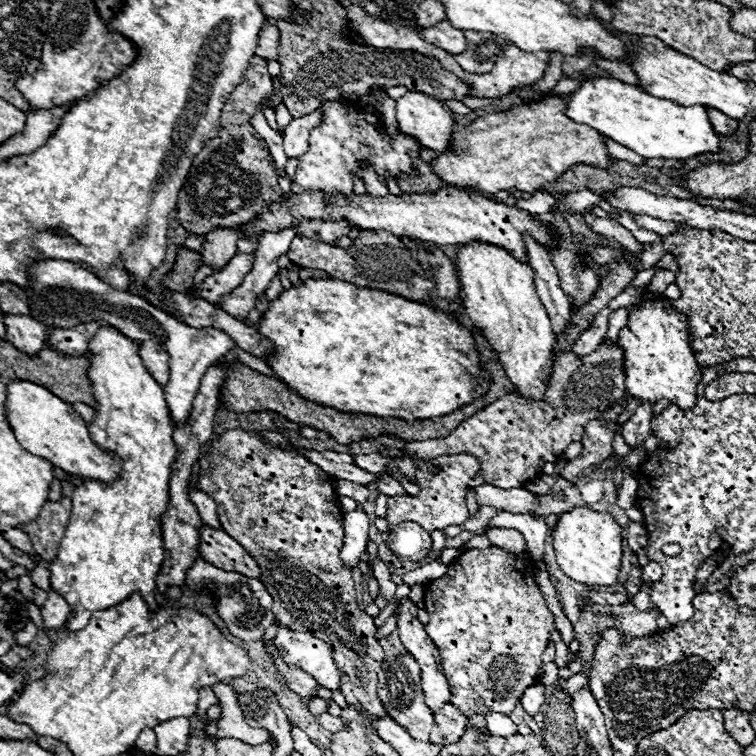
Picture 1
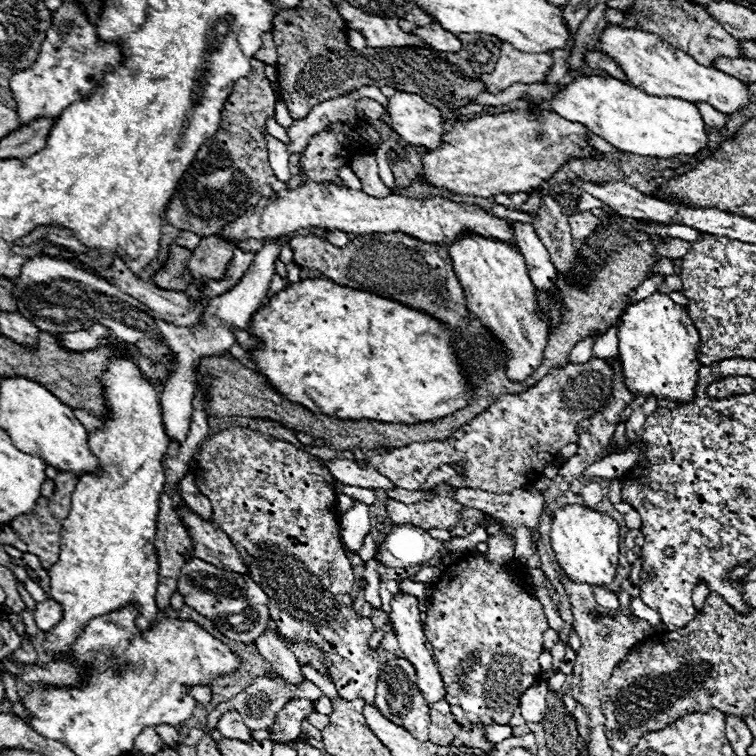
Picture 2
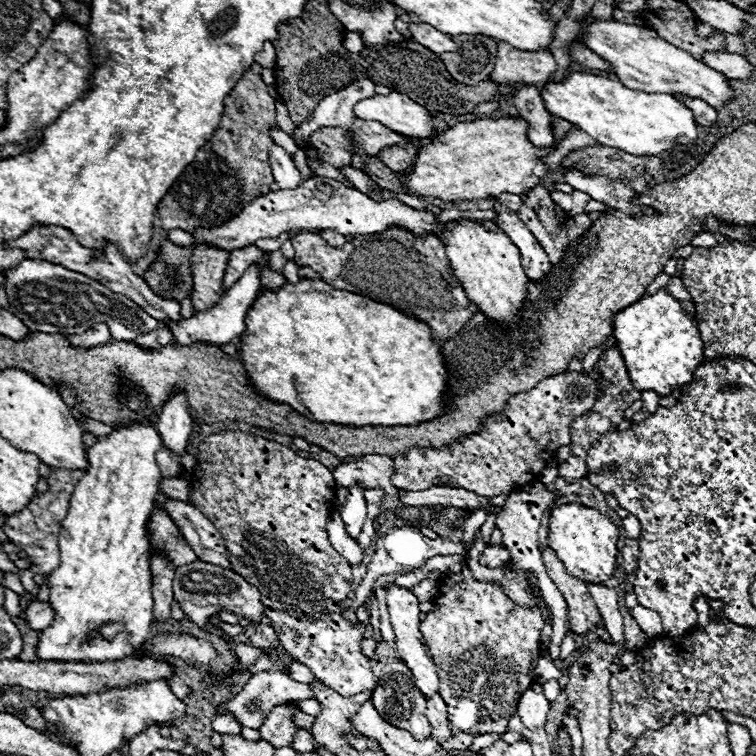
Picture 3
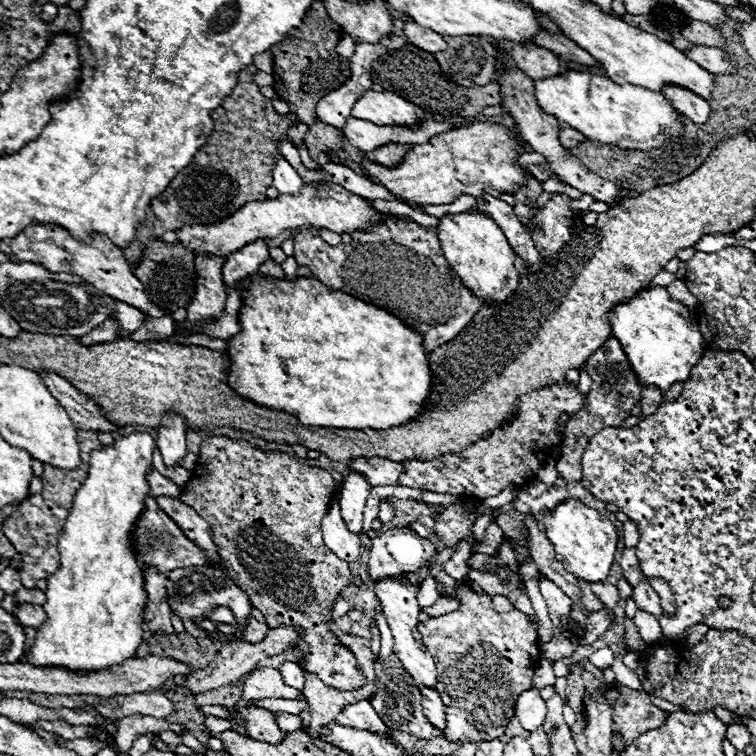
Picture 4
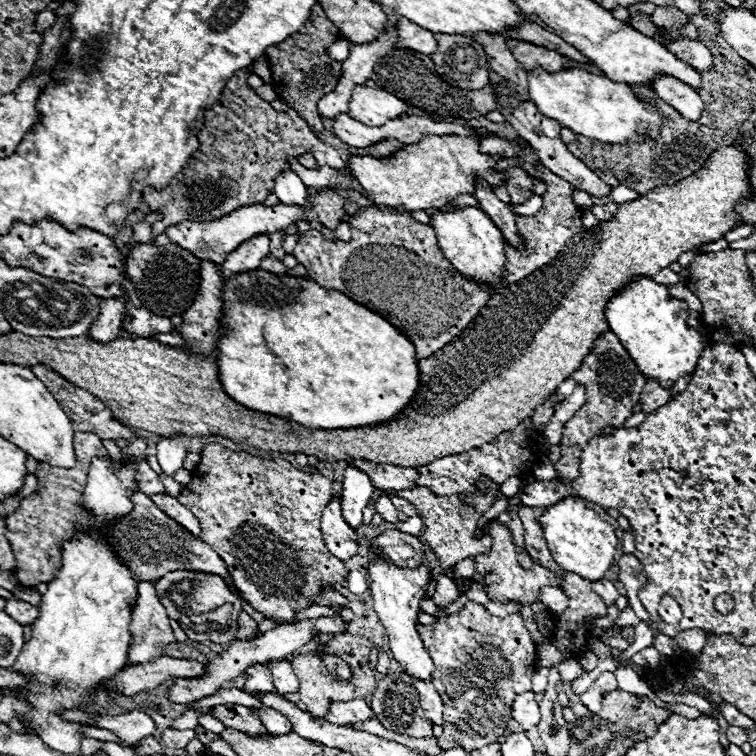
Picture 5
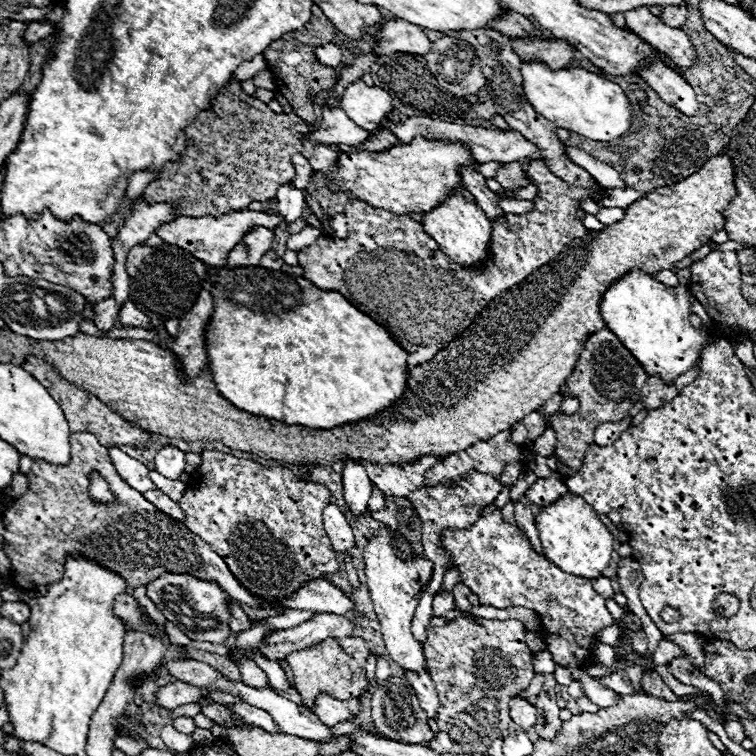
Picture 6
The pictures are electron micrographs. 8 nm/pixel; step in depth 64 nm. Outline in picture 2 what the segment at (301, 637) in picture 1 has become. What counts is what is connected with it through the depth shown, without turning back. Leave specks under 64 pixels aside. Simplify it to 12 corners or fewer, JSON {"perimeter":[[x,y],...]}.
{"perimeter":[[308,644],[288,646],[300,664],[326,676],[324,654]]}

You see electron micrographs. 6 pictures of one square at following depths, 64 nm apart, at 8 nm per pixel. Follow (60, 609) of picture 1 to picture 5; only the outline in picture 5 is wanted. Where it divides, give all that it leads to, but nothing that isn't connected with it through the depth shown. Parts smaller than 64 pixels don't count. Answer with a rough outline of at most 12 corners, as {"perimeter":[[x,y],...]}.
{"perimeter":[[14,600],[4,612],[16,622],[32,624],[38,618],[36,606]]}

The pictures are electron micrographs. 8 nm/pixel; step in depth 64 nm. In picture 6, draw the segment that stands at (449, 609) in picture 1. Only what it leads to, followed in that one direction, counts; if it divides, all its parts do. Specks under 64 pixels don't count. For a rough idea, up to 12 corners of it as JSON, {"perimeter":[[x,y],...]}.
{"perimeter":[[454,618],[424,644],[430,748],[484,754],[534,678],[518,620]]}

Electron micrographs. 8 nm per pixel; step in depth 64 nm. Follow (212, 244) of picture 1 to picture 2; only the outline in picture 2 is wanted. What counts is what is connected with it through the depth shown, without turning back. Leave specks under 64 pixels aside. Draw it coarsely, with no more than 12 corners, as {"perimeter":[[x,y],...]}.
{"perimeter":[[206,236],[188,262],[192,278],[222,280],[236,246]]}

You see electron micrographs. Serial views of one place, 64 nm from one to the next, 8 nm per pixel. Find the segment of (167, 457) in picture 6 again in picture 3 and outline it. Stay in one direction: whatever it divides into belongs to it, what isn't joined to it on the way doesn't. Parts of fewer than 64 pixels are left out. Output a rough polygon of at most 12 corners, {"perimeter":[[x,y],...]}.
{"perimeter":[[170,396],[156,430],[172,454],[184,454],[192,426],[186,396]]}

